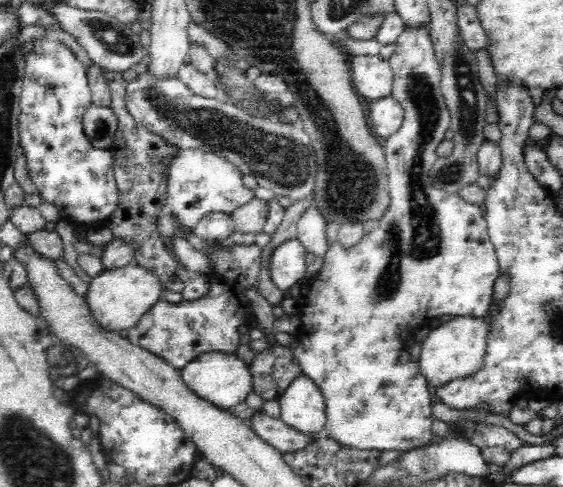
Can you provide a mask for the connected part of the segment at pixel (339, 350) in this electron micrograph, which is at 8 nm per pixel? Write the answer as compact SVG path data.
M404 24L403 32L396 38L395 44L396 49L388 60L393 71L391 96L402 105L404 119L398 131L394 132L389 138L386 138L383 144L384 157L386 158L388 168L390 206L386 208L382 218L378 220L377 227L374 227L371 232L365 232L357 244L354 244L352 247L343 247L337 239L328 244L321 269L310 279L306 279L307 293L305 296L297 299L297 315L301 319L301 325L296 333L296 337L299 340L300 346L293 350L292 354L299 362L302 373L306 374L307 377L311 378L311 381L315 382L315 385L322 389L322 395L326 403L326 423L322 434L341 444L341 446L347 446L348 448L377 451L393 450L405 453L406 451L423 447L432 440L431 424L433 424L434 415L431 413L433 402L427 389L427 380L423 377L421 371L419 371L419 366L411 366L409 364L409 362L412 362L411 358L403 358L407 352L401 350L401 346L409 338L409 334L415 330L411 326L419 327L419 324L423 324L425 320L447 315L482 318L485 314L488 314L489 310L492 310L491 301L494 299L494 282L497 275L499 275L499 261L495 247L488 235L488 226L481 208L474 204L469 204L461 196L452 195L444 190L433 187L429 180L429 172L438 159L436 148L444 139L447 129L450 128L451 117L447 104L443 99L440 84L441 68L438 60L435 58L434 45L431 42L427 26L423 24Z

